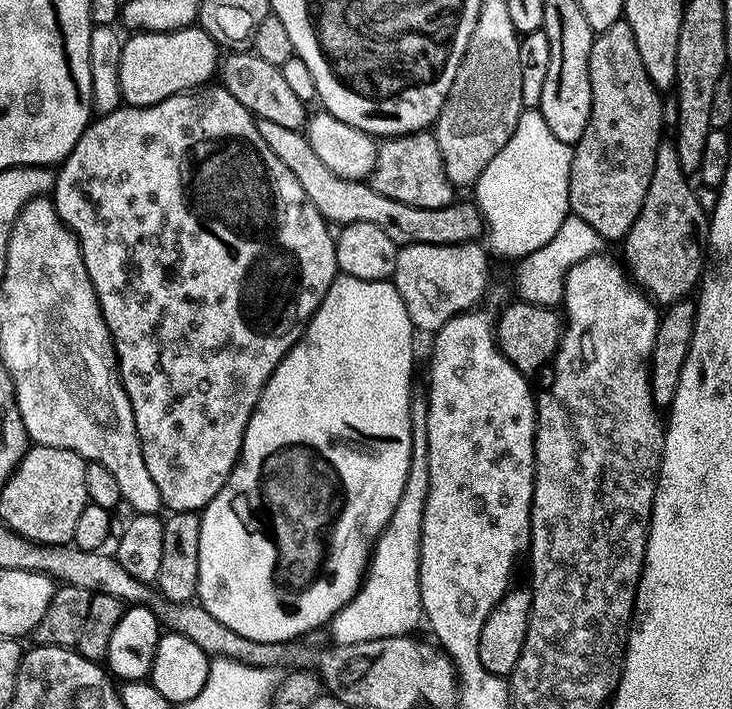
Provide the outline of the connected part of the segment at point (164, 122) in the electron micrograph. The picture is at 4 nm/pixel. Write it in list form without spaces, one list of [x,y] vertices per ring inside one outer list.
[[[223,86],[212,87],[182,92],[154,106],[121,106],[97,115],[82,138],[78,138],[71,154],[59,165],[54,189],[56,212],[61,222],[76,235],[86,262],[86,272],[90,274],[90,282],[100,303],[102,318],[112,335],[116,367],[120,369],[120,381],[134,410],[136,433],[142,446],[142,458],[146,458],[146,470],[150,470],[150,478],[154,478],[154,486],[158,486],[160,503],[168,508],[169,513],[199,513],[218,490],[222,490],[240,456],[246,426],[266,382],[285,354],[300,341],[308,321],[338,275],[336,242],[329,221],[306,198],[302,186],[298,186],[298,178],[294,178],[294,174],[290,174],[290,170],[286,170],[282,161],[271,152],[270,146],[266,146],[262,134],[258,134],[256,117]]]

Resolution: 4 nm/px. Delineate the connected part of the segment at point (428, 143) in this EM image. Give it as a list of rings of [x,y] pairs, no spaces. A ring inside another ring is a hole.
[[[428,130],[381,139],[370,183],[374,190],[378,190],[378,194],[386,194],[386,198],[394,198],[394,202],[406,202],[406,206],[437,208],[454,200],[454,186],[446,178],[438,142]]]

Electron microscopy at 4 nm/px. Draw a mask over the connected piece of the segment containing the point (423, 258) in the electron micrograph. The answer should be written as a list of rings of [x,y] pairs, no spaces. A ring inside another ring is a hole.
[[[479,243],[470,244],[405,244],[397,254],[397,266],[394,283],[402,302],[406,306],[406,314],[410,314],[413,329],[420,328],[427,334],[435,334],[450,318],[463,312],[473,311],[476,304],[484,296],[488,288],[488,256],[480,249]]]

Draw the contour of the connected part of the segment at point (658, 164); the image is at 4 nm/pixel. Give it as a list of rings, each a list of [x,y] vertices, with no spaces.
[[[661,142],[658,146],[658,154],[654,158],[654,174],[650,174],[650,190],[646,190],[646,198],[642,198],[642,210],[638,210],[638,218],[634,218],[634,226],[630,226],[627,236],[622,241],[623,267],[636,287],[647,293],[660,306],[667,306],[691,297],[697,291],[706,267],[710,216],[706,208],[704,212],[688,180],[691,180],[689,173],[684,172],[682,162],[678,162],[675,143]]]

